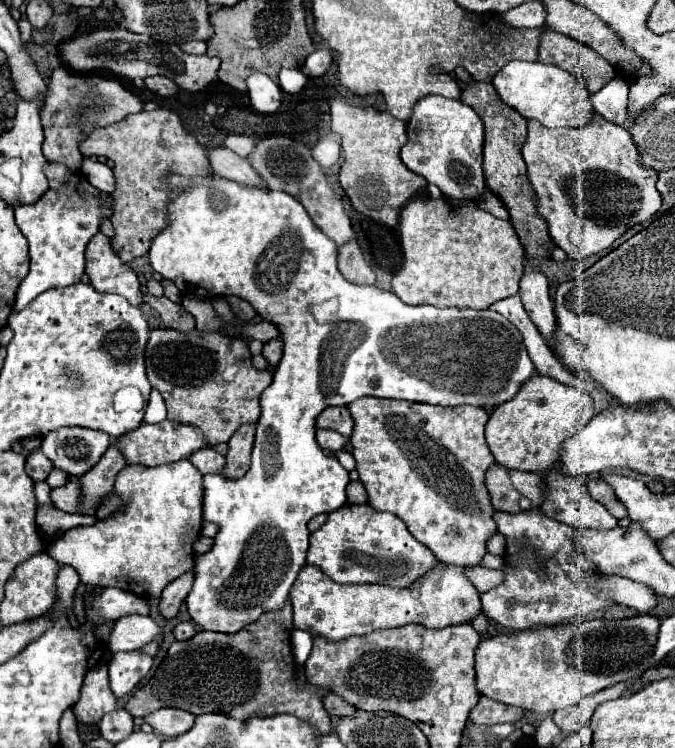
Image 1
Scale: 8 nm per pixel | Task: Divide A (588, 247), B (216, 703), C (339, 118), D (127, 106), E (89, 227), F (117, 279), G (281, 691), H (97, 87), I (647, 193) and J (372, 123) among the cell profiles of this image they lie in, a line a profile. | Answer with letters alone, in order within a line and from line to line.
A I
B G
C J
D H
E
F

